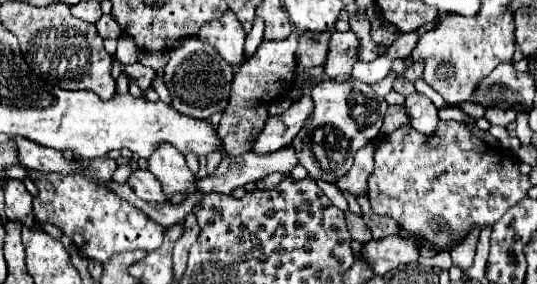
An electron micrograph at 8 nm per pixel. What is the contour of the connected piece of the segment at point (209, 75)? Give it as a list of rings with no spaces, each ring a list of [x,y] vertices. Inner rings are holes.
[[[197,36],[183,38],[171,50],[171,58],[165,66],[165,86],[169,86],[169,94],[173,98],[173,108],[185,114],[189,106],[211,106],[217,102],[229,102],[229,90],[233,80],[233,68],[209,46],[201,42]]]

